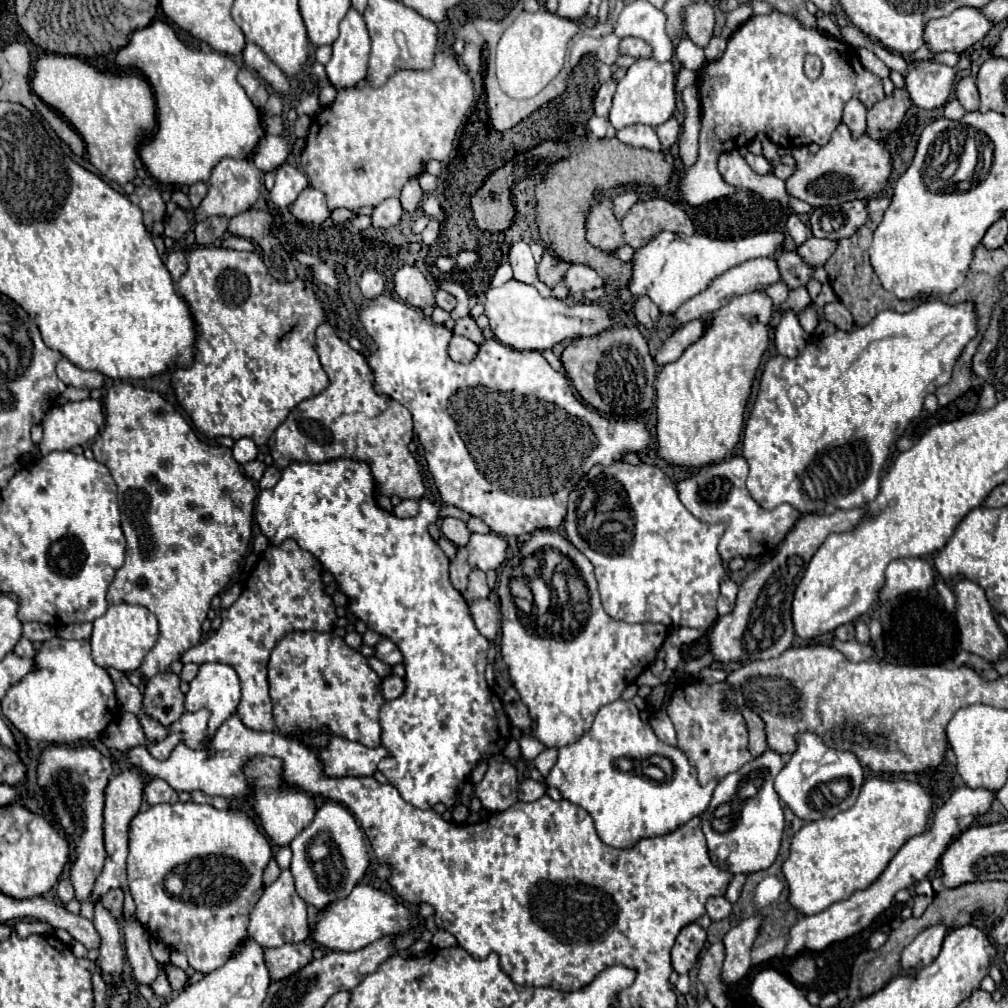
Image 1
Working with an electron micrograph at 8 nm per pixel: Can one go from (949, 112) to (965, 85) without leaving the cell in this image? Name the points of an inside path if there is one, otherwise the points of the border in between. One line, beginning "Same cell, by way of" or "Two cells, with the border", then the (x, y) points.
Two cells, with the border (954, 96), (960, 101), (960, 104), (962, 104), (964, 110), (966, 110), (967, 113)

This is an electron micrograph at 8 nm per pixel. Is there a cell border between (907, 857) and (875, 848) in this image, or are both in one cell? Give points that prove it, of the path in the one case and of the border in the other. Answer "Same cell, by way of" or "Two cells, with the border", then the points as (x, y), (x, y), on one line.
Two cells, with the border (868, 887), (874, 880), (880, 877), (880, 874), (888, 867), (890, 860), (894, 858), (898, 850), (910, 838), (926, 832), (930, 825)

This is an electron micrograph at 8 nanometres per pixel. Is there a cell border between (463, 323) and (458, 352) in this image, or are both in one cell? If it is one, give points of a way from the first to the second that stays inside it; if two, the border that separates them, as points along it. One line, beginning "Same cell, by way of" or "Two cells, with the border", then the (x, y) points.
Two cells, with the border (454, 335), (465, 336), (466, 338), (468, 338), (468, 340), (472, 340), (472, 342), (475, 342), (477, 345), (479, 345)

